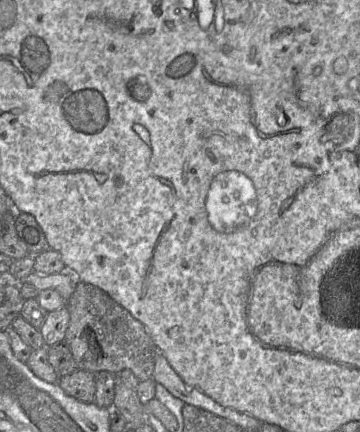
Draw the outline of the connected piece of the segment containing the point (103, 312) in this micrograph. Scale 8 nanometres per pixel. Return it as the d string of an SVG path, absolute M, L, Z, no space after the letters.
M77 281L66 307L70 320L64 343L70 349L77 369L112 374L129 369L139 381L153 379L157 347L144 325L127 309L99 287L83 281Z

